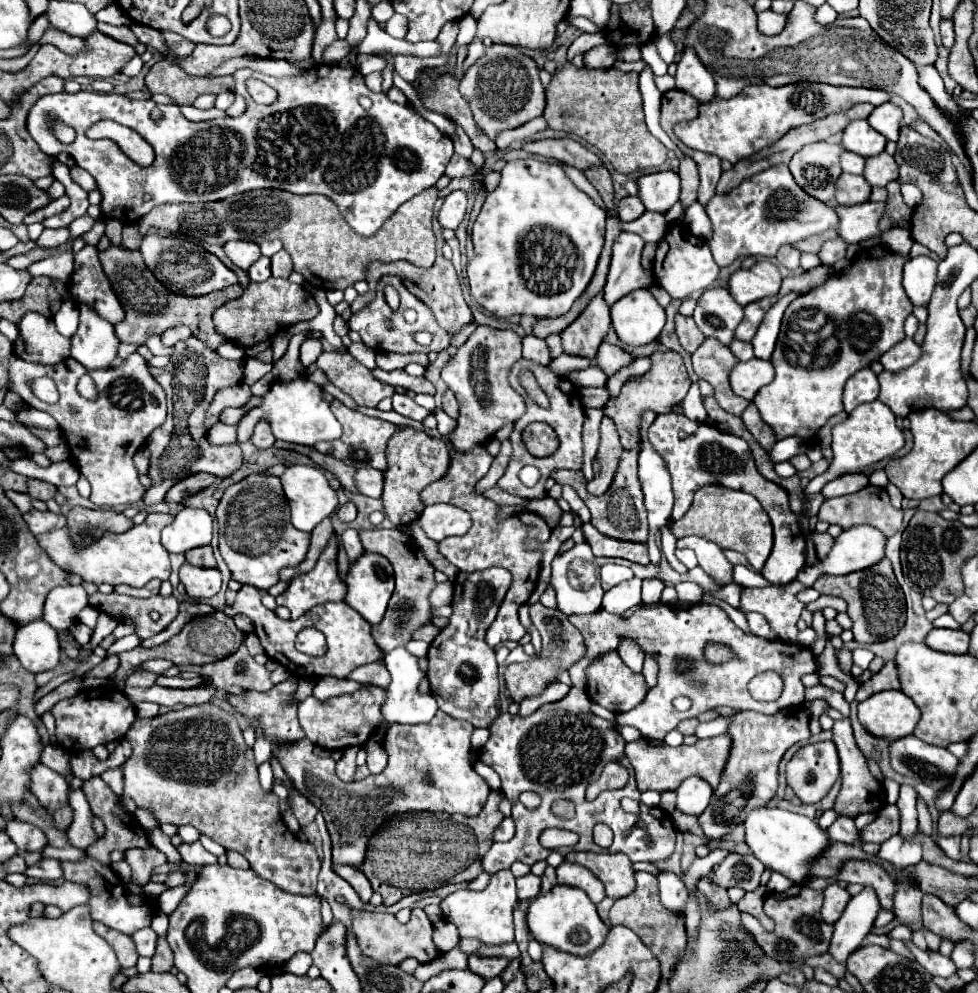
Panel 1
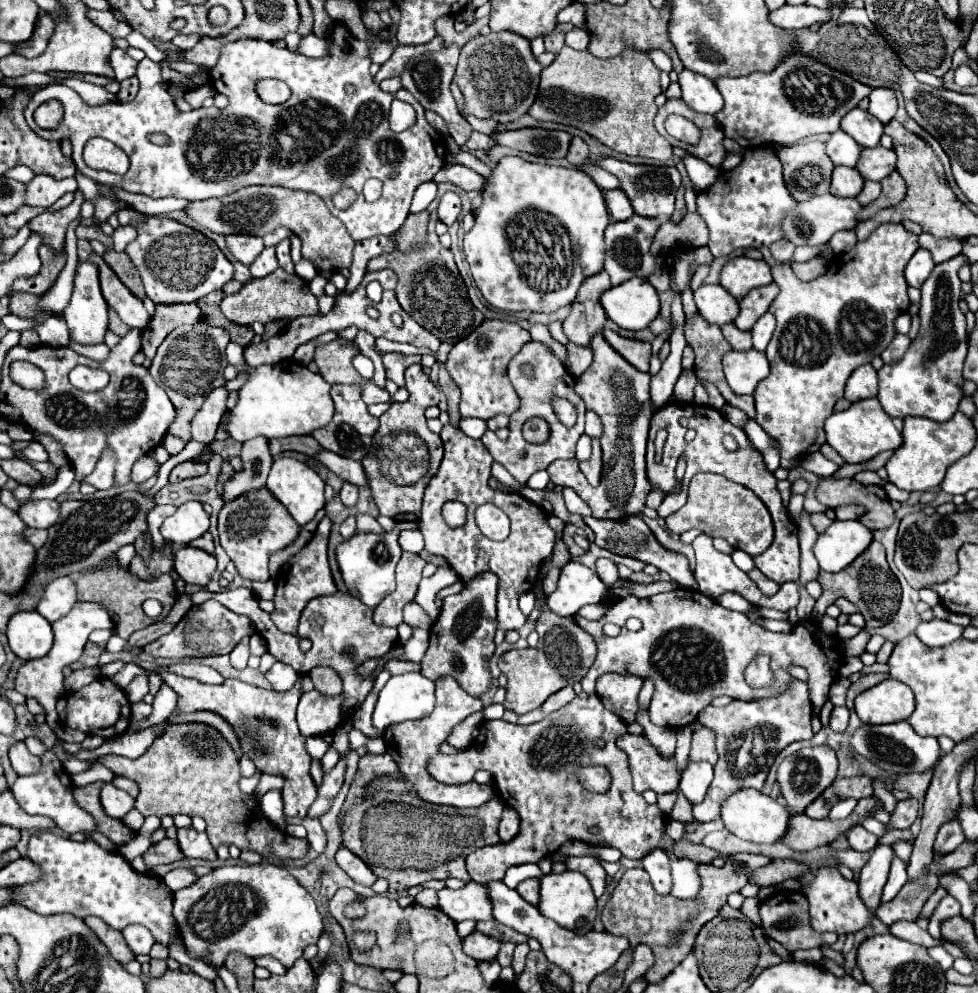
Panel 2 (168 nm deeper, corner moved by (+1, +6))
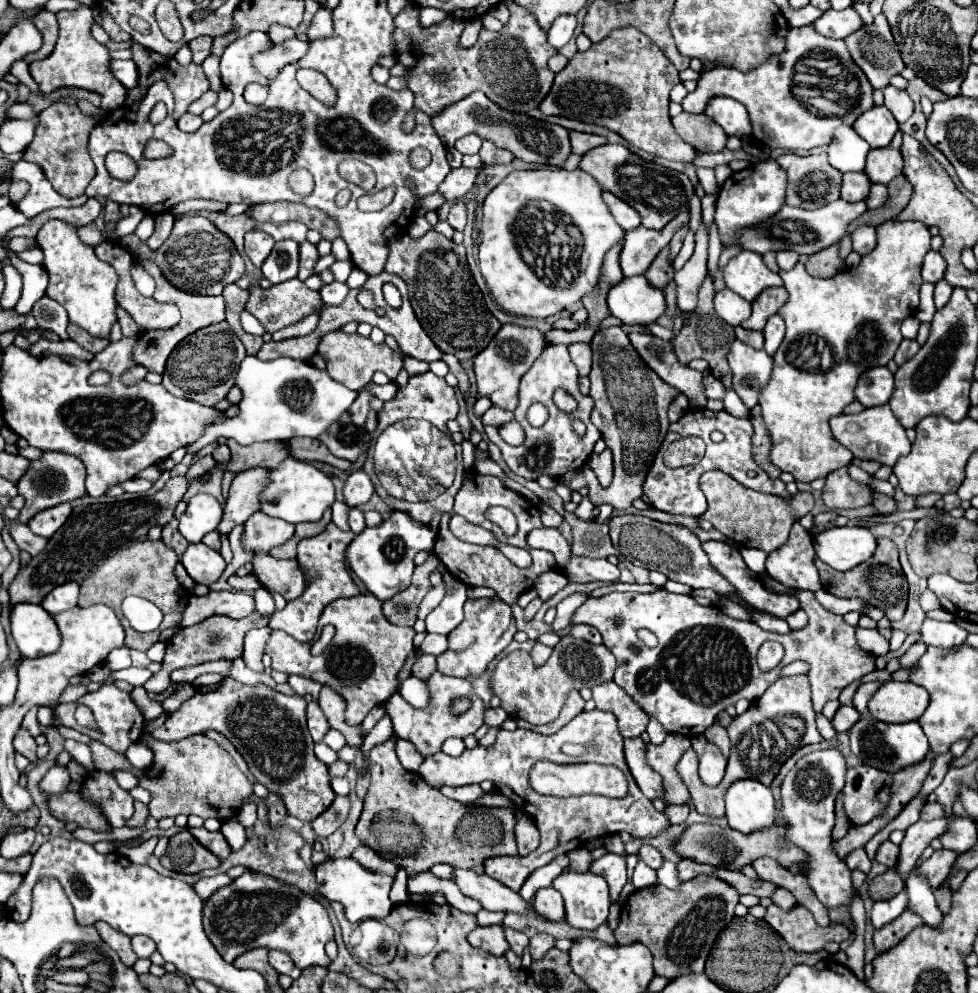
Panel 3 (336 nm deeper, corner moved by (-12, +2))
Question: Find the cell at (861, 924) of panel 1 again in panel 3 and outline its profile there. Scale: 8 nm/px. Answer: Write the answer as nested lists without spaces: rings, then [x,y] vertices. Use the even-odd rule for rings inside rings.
[[[947,818],[931,820],[931,822],[915,822],[905,830],[905,838],[899,846],[899,856],[895,864],[895,872],[901,878],[907,878],[907,874],[915,868],[917,858],[923,854],[923,850],[929,846],[933,838],[939,838],[947,830]]]

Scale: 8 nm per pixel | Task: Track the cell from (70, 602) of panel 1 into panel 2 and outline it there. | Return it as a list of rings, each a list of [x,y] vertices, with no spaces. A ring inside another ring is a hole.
[[[64,576],[64,578],[52,580],[44,588],[44,594],[42,594],[36,610],[48,622],[54,622],[54,620],[60,620],[64,614],[68,614],[74,604],[76,604],[76,586],[74,586],[72,578]]]

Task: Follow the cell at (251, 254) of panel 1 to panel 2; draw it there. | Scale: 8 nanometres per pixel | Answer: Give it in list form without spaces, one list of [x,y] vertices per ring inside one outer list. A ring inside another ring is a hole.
[[[230,234],[226,236],[226,244],[228,250],[232,252],[232,256],[242,262],[244,266],[250,266],[256,256],[264,250],[264,242],[260,236],[250,236],[250,234]]]

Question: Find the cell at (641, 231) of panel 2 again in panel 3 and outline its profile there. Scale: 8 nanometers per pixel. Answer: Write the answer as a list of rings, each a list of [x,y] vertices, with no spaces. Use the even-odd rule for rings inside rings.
[[[681,212],[665,228],[661,228],[661,232],[653,232],[645,226],[629,230],[623,238],[623,248],[619,256],[623,276],[625,278],[643,276],[649,270],[657,252],[661,252],[661,248],[669,244],[673,234],[687,222],[689,222],[689,212]]]

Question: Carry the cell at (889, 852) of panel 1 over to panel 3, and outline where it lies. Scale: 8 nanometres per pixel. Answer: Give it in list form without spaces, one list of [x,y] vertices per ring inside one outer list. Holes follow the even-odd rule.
[[[907,890],[895,894],[895,896],[889,898],[889,900],[879,900],[879,902],[875,902],[875,906],[873,906],[873,910],[871,910],[871,922],[873,922],[873,926],[875,926],[875,928],[881,928],[881,926],[889,924],[891,920],[895,920],[895,918],[907,908],[907,902],[909,902]]]

